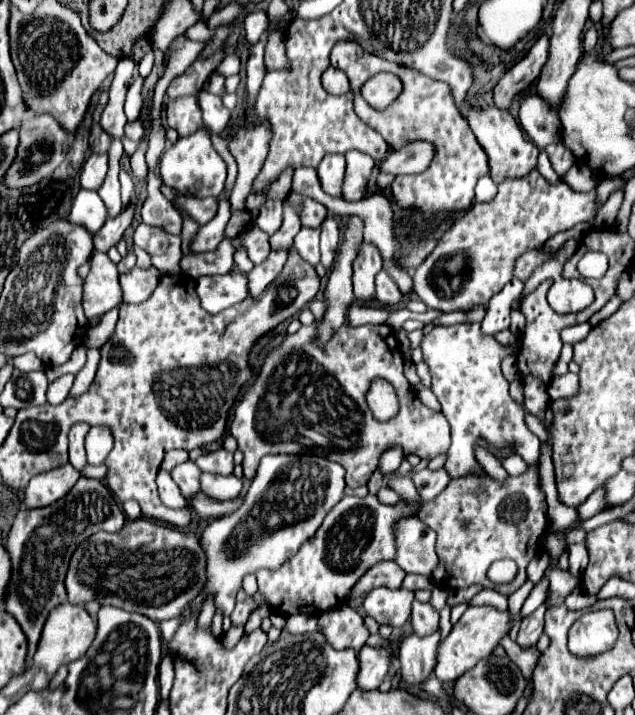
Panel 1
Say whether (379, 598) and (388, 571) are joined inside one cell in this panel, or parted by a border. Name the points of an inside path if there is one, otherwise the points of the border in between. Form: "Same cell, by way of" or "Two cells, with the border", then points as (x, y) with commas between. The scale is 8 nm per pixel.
Two cells, with the border (365, 597), (368, 593), (371, 593), (374, 589), (377, 589), (378, 587), (387, 587), (388, 589), (401, 588)

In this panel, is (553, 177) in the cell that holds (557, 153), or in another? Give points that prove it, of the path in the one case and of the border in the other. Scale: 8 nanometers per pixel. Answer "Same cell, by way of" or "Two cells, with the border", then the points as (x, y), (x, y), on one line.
Two cells, with the border (545, 150), (548, 159), (552, 164), (552, 169), (555, 169), (561, 176)

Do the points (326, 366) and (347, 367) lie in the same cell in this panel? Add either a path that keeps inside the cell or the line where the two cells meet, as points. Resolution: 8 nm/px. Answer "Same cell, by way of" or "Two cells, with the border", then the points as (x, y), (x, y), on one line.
Same cell, by way of (338, 361)

